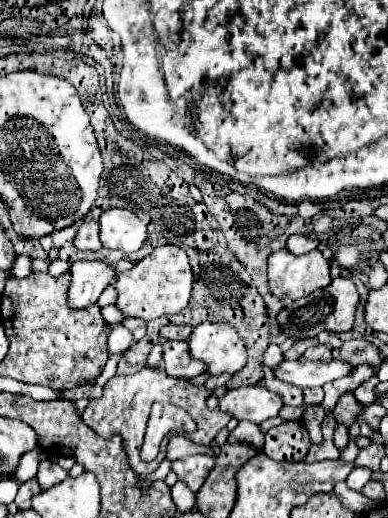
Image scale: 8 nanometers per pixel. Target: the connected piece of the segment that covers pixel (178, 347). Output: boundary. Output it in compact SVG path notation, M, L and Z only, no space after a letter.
M186 340L164 342L164 366L170 376L182 378L194 378L206 372L206 364L190 356L190 346Z

